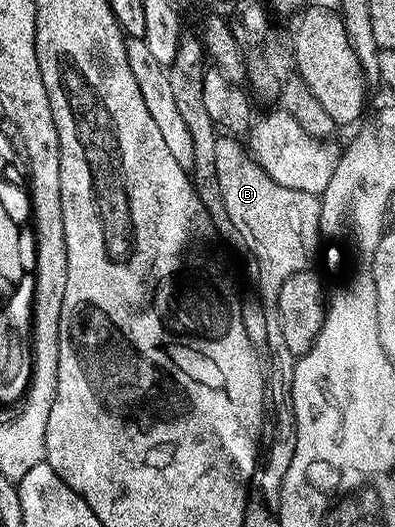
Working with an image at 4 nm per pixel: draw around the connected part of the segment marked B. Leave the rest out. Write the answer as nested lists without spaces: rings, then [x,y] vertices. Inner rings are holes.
[[[220,136],[216,140],[216,177],[220,179],[220,193],[224,196],[224,208],[230,213],[240,236],[244,236],[244,244],[248,254],[258,261],[258,295],[264,304],[264,317],[268,327],[268,440],[274,444],[274,458],[292,458],[296,448],[296,420],[294,405],[290,402],[292,392],[292,376],[296,355],[288,352],[288,343],[284,340],[284,331],[280,324],[280,288],[288,276],[296,276],[311,269],[310,261],[314,253],[320,250],[320,212],[322,199],[319,195],[286,188],[272,180],[264,168],[253,160],[247,147],[237,137]]]

